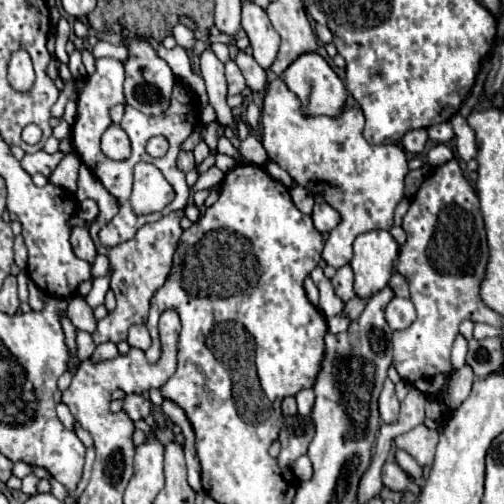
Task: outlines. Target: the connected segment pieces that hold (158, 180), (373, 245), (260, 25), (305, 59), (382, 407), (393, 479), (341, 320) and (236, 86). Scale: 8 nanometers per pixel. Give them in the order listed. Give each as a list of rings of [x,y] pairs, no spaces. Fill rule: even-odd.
[[[139,162],[135,166],[135,182],[131,194],[131,206],[135,214],[161,212],[173,198],[173,186],[165,180],[157,166],[149,162]]]
[[[371,230],[371,232],[363,232],[355,238],[353,250],[355,250],[355,256],[351,260],[351,268],[355,272],[355,294],[359,298],[367,300],[375,292],[383,290],[387,286],[387,282],[393,274],[393,262],[399,254],[399,246],[387,230]]]
[[[245,2],[241,26],[251,40],[253,58],[263,70],[269,70],[279,52],[279,34],[273,30],[265,10],[255,2]]]
[[[303,54],[303,56],[299,56],[285,70],[283,82],[299,98],[305,116],[339,116],[339,112],[343,112],[343,108],[345,108],[347,88],[339,80],[339,76],[331,70],[331,66],[319,54]]]
[[[391,380],[385,382],[379,396],[379,414],[385,424],[393,424],[399,418],[399,400],[395,398],[395,386]]]
[[[387,462],[383,466],[383,484],[391,492],[413,492],[415,496],[419,496],[419,492],[421,492],[421,488],[415,484],[415,480],[393,462]]]
[[[333,316],[333,318],[327,318],[327,326],[329,326],[329,332],[331,334],[339,334],[339,332],[345,332],[349,328],[349,320],[345,316]]]
[[[229,60],[225,64],[225,76],[227,76],[227,86],[229,86],[229,94],[231,96],[233,94],[241,94],[245,90],[245,78],[243,78],[239,66],[233,60]]]

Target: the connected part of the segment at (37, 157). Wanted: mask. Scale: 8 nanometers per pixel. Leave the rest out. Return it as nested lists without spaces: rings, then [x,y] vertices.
[[[39,150],[39,152],[35,152],[35,154],[25,154],[23,160],[21,160],[21,166],[23,166],[29,174],[41,172],[43,176],[49,176],[61,160],[63,160],[63,154],[61,154],[61,152],[47,154],[45,150]]]

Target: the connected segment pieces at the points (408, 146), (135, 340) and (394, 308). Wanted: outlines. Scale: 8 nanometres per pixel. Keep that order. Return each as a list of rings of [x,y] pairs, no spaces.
[[[421,128],[421,130],[411,130],[411,132],[407,132],[405,136],[403,136],[403,140],[401,140],[401,144],[403,144],[403,148],[407,150],[407,152],[411,152],[411,154],[421,154],[423,152],[423,148],[425,148],[425,144],[427,144],[427,130],[425,128]]]
[[[141,324],[141,326],[131,326],[129,328],[129,338],[127,342],[133,346],[133,348],[139,348],[139,350],[147,350],[151,346],[151,336],[149,336],[149,330]]]
[[[393,296],[385,310],[385,320],[391,326],[391,330],[405,330],[415,320],[415,306],[409,298]]]

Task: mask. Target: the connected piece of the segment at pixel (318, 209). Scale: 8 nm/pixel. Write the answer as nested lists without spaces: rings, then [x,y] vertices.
[[[315,204],[311,218],[313,218],[315,228],[317,228],[321,234],[331,232],[331,230],[341,222],[339,212],[337,212],[335,208],[331,208],[329,204]]]

